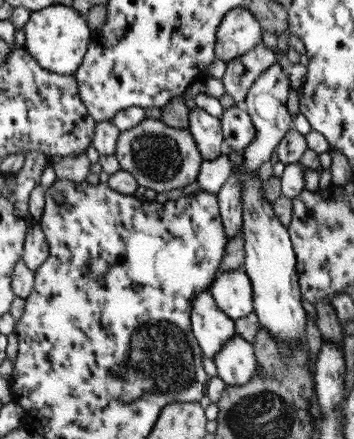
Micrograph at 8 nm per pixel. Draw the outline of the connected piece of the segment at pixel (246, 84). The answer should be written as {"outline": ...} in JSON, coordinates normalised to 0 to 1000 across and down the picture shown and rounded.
{"outline":[[[743,96],[698,123],[689,123],[678,134],[650,137],[650,141],[641,144],[641,155],[627,180],[636,212],[661,223],[669,241],[686,241],[686,228],[695,223],[715,187],[734,173],[734,166],[746,164],[746,157],[774,148],[780,141],[785,141],[785,137],[780,134],[774,116],[751,109]]]}

